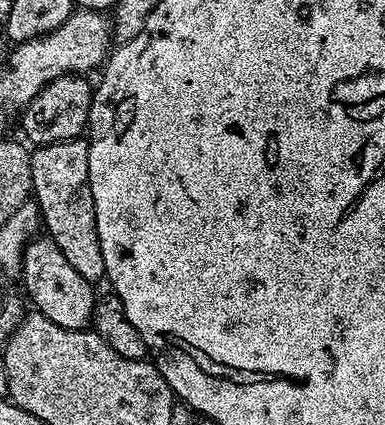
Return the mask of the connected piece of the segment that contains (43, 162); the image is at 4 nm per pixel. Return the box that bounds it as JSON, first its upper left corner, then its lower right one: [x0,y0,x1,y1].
[30,139,106,282]

